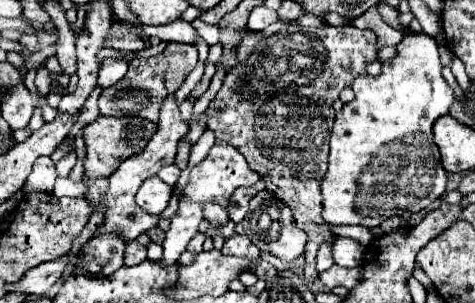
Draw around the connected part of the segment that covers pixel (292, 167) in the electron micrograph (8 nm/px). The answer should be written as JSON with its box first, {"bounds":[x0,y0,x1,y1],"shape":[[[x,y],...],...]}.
{"bounds":[207,25,377,283],"shape":[[[353,25],[343,27],[325,27],[315,29],[313,33],[291,33],[291,35],[273,35],[263,39],[253,51],[249,63],[237,63],[225,77],[219,93],[209,103],[209,121],[207,127],[217,139],[227,141],[239,153],[245,155],[251,169],[255,169],[265,179],[265,189],[273,193],[283,205],[293,211],[293,223],[307,233],[305,247],[305,279],[311,283],[317,279],[313,261],[321,241],[329,237],[335,239],[329,225],[321,217],[321,191],[319,183],[327,169],[329,137],[333,129],[333,101],[339,99],[339,93],[345,87],[351,87],[355,77],[367,75],[367,63],[377,59],[375,53],[375,33],[369,29],[355,29]]]}

